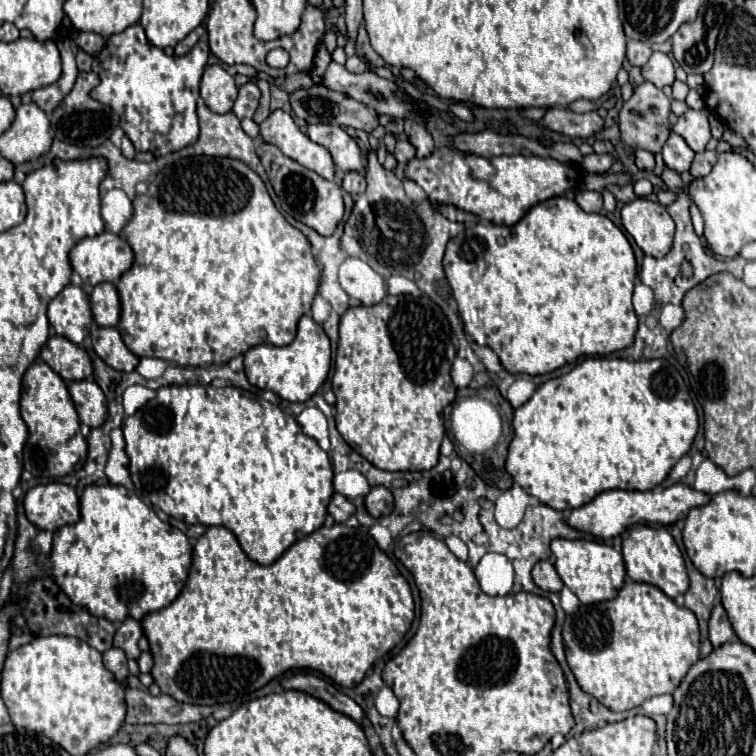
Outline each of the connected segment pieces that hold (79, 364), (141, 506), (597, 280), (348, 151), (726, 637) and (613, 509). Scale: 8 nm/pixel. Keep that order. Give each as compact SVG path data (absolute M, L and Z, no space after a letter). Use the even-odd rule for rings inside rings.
M54 335L48 339L40 353L42 361L48 363L66 383L92 377L90 355L66 337Z
M90 485L82 493L80 513L82 517L78 523L56 531L50 553L52 577L72 603L86 607L96 617L120 623L128 617L140 621L148 613L170 605L178 597L192 561L192 545L180 529L164 523L154 509L122 485Z
M570 195L554 197L554 199L538 203L536 207L532 207L526 213L524 219L520 219L512 227L494 225L494 223L478 223L470 229L464 229L462 233L458 233L456 237L452 237L448 241L448 247L444 253L444 273L446 273L446 279L452 287L452 295L458 305L458 313L464 321L464 331L478 345L488 345L500 357L500 363L504 365L504 369L510 373L544 375L544 373L550 373L566 363L574 363L578 357L608 355L612 351L626 349L634 343L634 335L638 329L638 317L632 309L632 289L634 289L634 279L636 279L636 259L634 259L632 245L628 243L626 235L608 217L604 217L600 213L582 211Z
M308 125L308 137L314 143L324 145L342 171L362 171L362 157L358 143L340 125Z
M716 603L712 609L712 615L710 615L710 641L712 641L712 645L720 647L722 643L732 641L734 637L736 637L736 633L728 621L728 615L726 615L722 603Z
M676 483L670 485L662 491L622 491L622 489L614 489L614 491L604 491L598 497L594 497L590 503L572 509L570 515L564 519L572 529L582 531L582 533L590 533L598 539L612 539L618 537L620 533L624 533L630 525L636 523L660 523L660 525L672 525L674 521L682 519L688 515L688 509L692 507L700 507L704 503L708 503L710 497L706 493L696 493L692 487L684 485L684 483Z

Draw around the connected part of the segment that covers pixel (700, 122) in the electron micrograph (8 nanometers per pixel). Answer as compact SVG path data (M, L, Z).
M688 109L682 117L678 117L678 123L672 127L674 133L684 137L684 141L690 145L692 151L704 151L706 143L710 141L710 125L708 125L708 109Z

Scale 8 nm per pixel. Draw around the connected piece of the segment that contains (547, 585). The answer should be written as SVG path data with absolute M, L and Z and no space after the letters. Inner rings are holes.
M538 561L538 563L534 565L534 569L532 569L532 579L534 579L534 583L536 583L542 591L558 593L558 591L564 587L564 583L562 583L562 579L558 577L552 561Z

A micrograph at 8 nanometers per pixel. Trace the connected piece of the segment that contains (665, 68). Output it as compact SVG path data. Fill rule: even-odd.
M656 51L652 53L650 61L642 67L642 75L646 81L652 81L658 89L662 89L664 85L674 83L674 65L666 53Z

